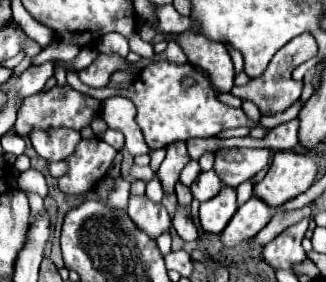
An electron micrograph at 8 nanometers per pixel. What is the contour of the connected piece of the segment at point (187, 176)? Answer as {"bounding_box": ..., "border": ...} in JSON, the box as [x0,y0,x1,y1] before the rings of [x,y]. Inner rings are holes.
{"bounding_box":[179,161,201,185],"border":[[[189,161],[180,173],[179,181],[183,183],[183,185],[191,185],[191,183],[197,179],[199,173],[201,173],[199,163],[197,163],[197,161]]]}

